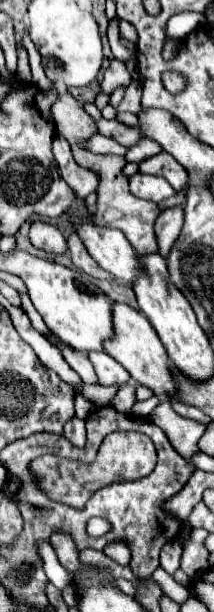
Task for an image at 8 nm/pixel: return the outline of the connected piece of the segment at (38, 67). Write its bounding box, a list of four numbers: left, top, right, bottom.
[23,34,53,90]

